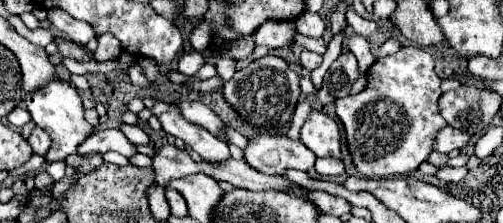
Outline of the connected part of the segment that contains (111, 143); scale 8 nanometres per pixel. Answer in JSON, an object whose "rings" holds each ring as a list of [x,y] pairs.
{"rings":[[[101,128],[95,130],[79,148],[77,154],[93,154],[93,152],[109,152],[115,150],[127,158],[137,154],[137,146],[127,140],[127,136],[117,128]]]}

